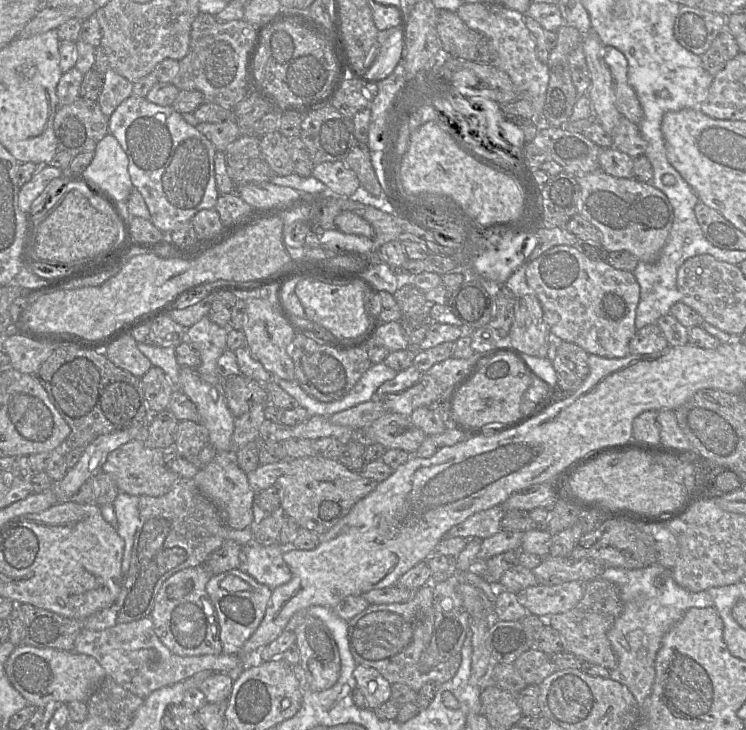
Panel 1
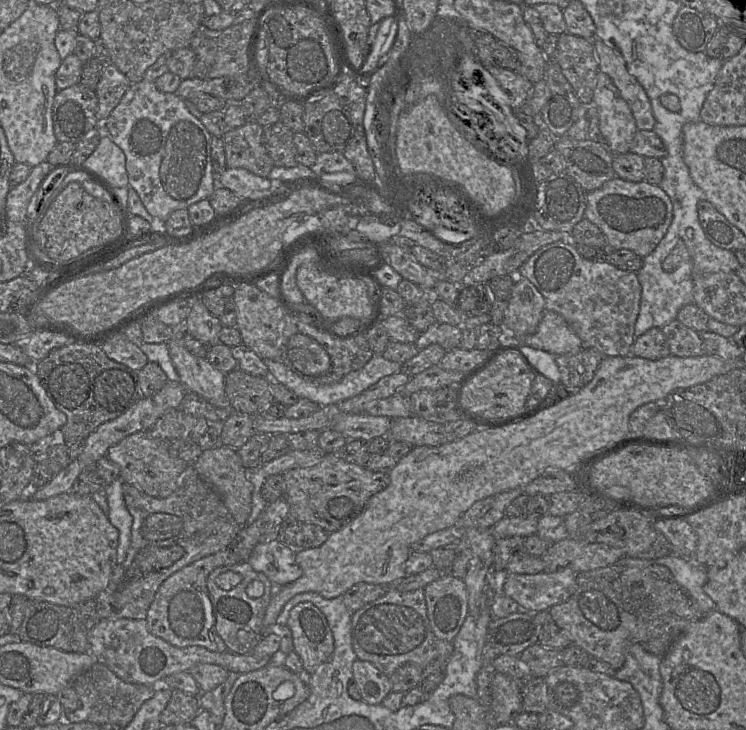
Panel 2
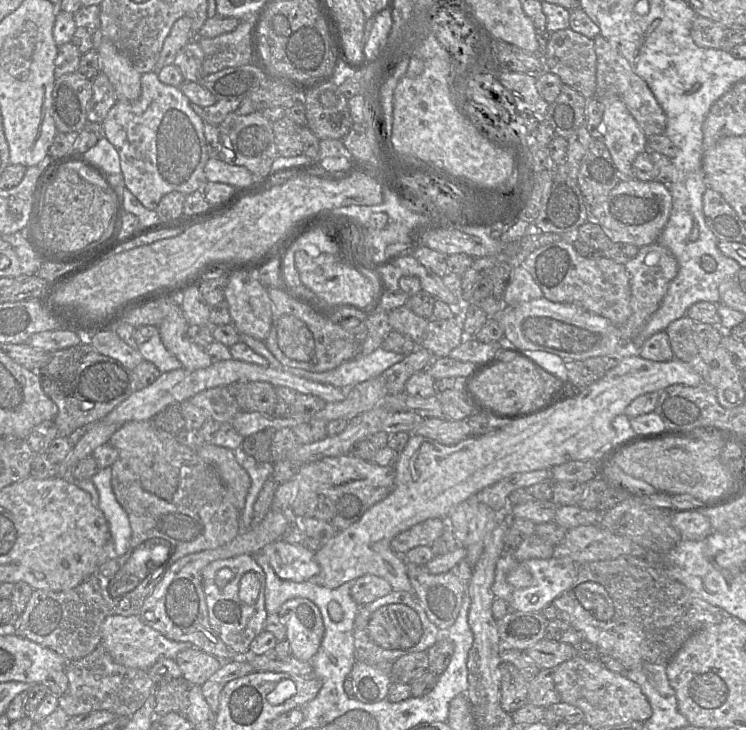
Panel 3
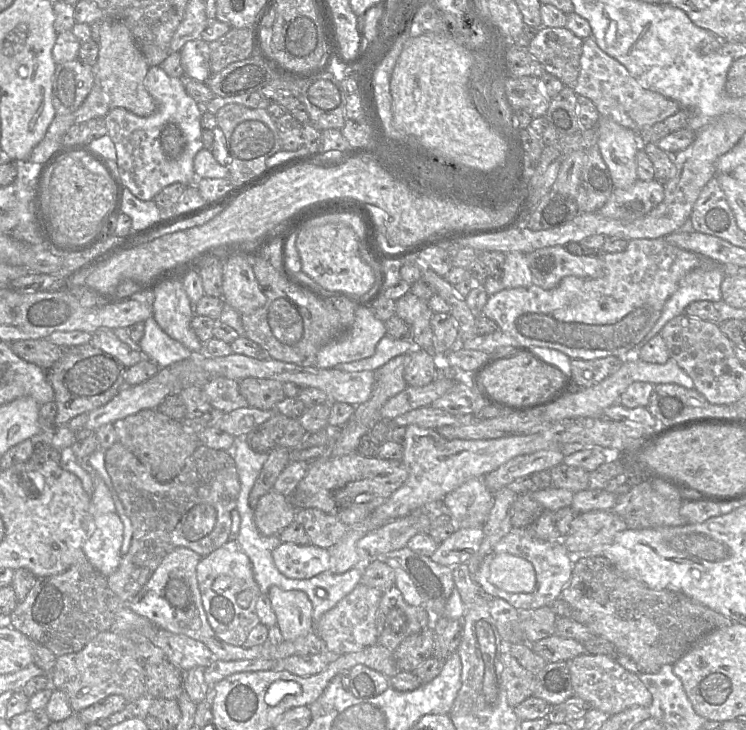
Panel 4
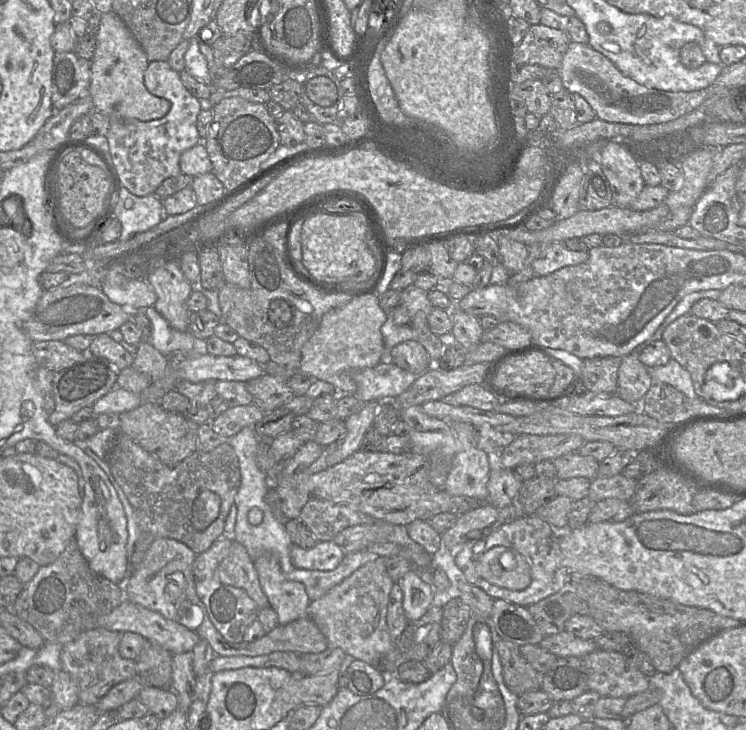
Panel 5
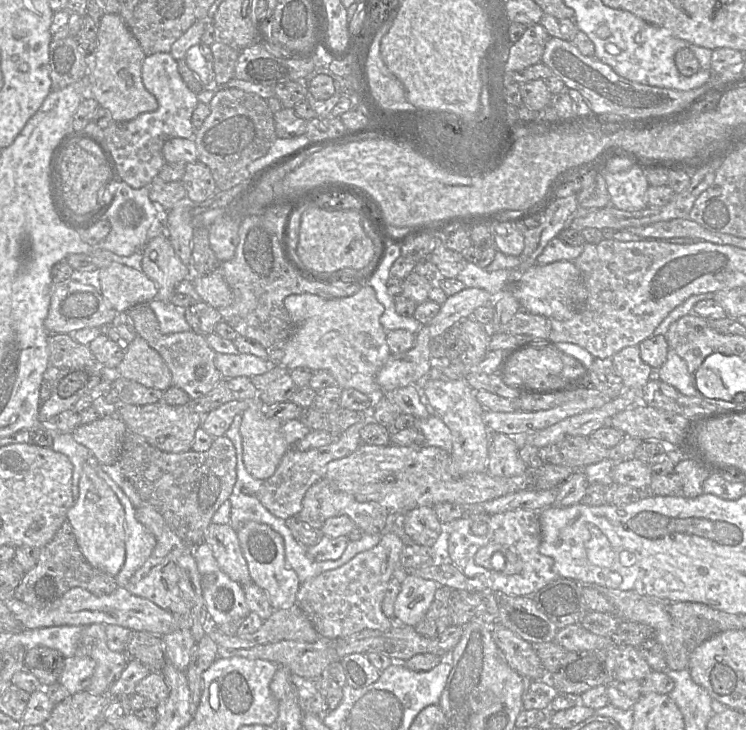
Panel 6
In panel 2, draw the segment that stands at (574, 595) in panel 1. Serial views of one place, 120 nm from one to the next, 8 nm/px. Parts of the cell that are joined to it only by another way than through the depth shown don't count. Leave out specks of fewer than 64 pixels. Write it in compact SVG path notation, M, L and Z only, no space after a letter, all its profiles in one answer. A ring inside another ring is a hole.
M563 568L537 574L507 574L502 592L515 600L522 610L540 612L566 601L576 585L577 573Z

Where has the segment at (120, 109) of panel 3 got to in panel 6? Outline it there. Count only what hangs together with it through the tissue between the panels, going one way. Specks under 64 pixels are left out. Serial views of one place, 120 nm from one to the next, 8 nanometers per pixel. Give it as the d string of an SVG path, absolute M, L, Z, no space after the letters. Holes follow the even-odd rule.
M159 52L148 55L142 62L142 81L148 92L150 92L158 102L158 108L154 112L143 113L135 119L127 122L112 122L104 130L105 144L114 159L121 180L134 189L150 186L153 179L158 176L161 168L166 163L163 157L163 145L172 138L193 139L195 129L191 122L192 113L198 102L197 94L193 93L185 84L178 72L177 61L167 52Z

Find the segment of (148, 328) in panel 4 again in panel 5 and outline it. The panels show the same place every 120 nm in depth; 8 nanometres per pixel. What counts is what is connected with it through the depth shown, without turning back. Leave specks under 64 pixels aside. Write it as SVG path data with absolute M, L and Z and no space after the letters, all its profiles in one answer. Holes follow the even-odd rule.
M154 306L146 308L144 312L151 322L149 342L161 354L168 356L174 351L203 352L189 330L183 332L172 328Z

